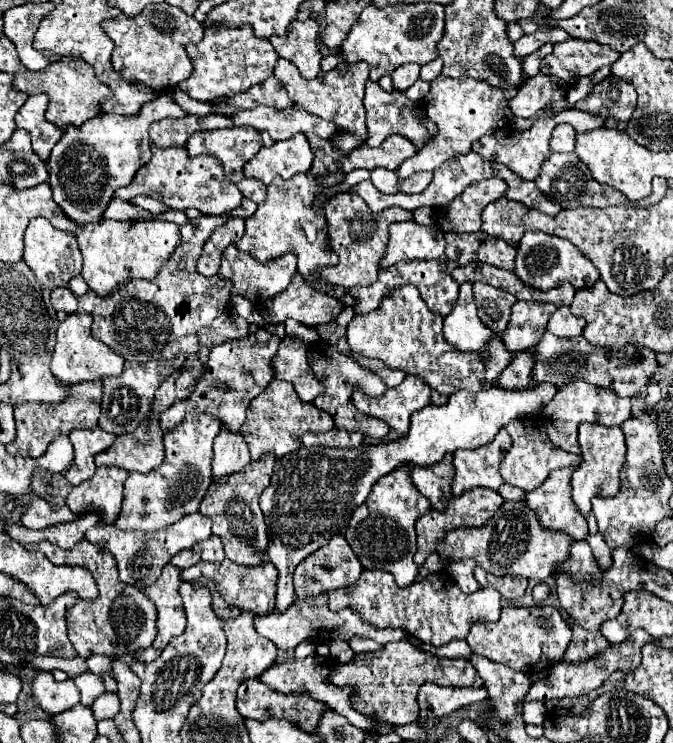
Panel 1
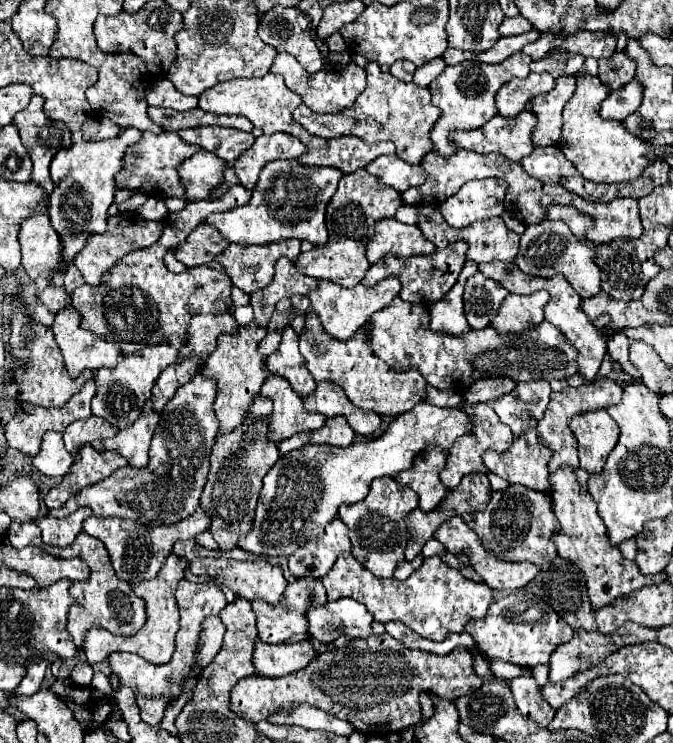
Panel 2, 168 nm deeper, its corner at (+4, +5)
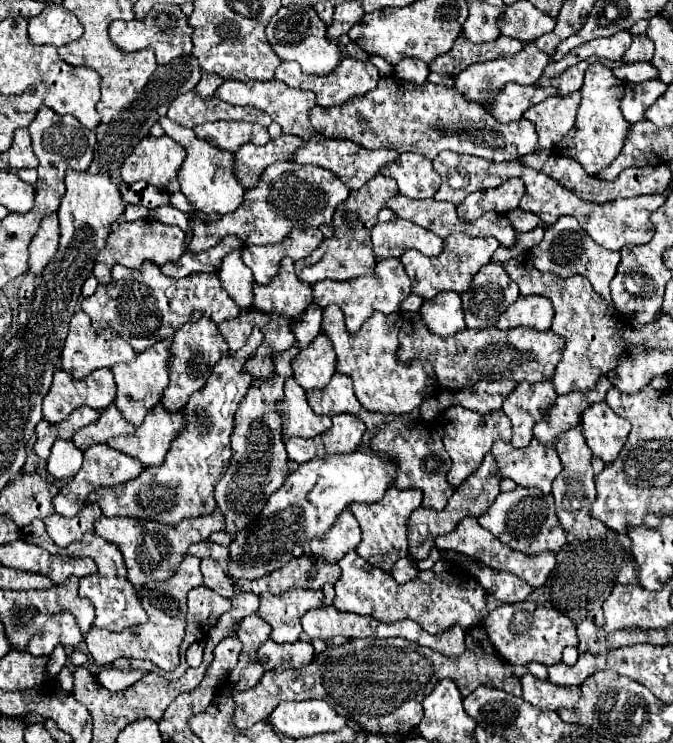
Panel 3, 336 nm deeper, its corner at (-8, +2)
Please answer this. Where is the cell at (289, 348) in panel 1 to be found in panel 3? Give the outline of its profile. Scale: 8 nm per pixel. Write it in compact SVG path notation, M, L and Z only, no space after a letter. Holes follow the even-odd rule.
M318 335L292 359L292 371L302 389L324 389L336 371L336 353L332 343L324 335Z

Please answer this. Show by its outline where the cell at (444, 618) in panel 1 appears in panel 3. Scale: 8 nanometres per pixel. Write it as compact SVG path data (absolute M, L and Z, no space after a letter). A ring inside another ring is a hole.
M356 551L344 555L338 561L338 567L342 569L342 575L334 585L334 607L338 611L370 615L382 623L412 619L432 635L444 633L454 625L460 625L464 631L468 631L472 625L480 623L482 611L486 607L488 593L484 593L484 589L480 589L480 585L476 585L476 581L464 569L446 559L440 559L428 571L420 571L418 577L406 585L398 585L392 575L368 565Z

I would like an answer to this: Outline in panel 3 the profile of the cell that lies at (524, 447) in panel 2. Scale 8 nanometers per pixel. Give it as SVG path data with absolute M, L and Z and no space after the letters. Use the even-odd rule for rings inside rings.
M536 439L526 449L514 449L510 443L496 441L490 449L502 477L522 487L536 487L542 493L552 491L554 477L562 471L562 463L554 447L542 447Z

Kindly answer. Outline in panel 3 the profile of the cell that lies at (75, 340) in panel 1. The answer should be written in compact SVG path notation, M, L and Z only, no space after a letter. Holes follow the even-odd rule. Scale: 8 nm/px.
M78 311L76 317L72 317L70 331L62 351L62 369L68 371L74 379L84 379L86 375L102 367L110 369L116 363L130 363L134 357L136 357L134 349L122 337L118 337L118 333L112 333L112 329L94 331L90 325L90 317L84 311Z

